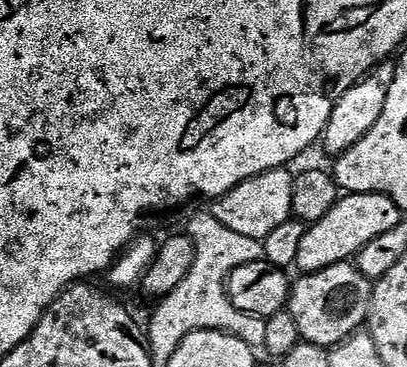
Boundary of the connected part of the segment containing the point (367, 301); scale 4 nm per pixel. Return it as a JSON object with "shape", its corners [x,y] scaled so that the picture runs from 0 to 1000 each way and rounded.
{"shape":[[[835,711],[781,744],[752,744],[717,768],[708,853],[735,888],[742,932],[816,954],[904,877],[919,768],[894,755],[857,711]]]}

